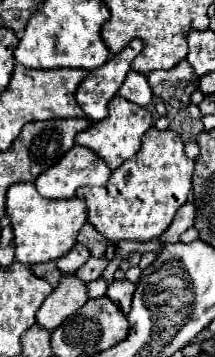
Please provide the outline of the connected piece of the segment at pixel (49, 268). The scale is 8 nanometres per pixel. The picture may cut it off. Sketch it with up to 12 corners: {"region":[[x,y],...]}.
{"region":[[56,261],[34,265],[32,271],[52,287],[60,281]]}

